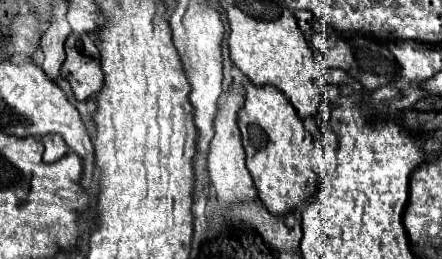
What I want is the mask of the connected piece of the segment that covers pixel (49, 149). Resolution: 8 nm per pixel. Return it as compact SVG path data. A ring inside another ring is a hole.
M42 135L40 141L44 143L44 161L58 161L68 151L60 135Z

